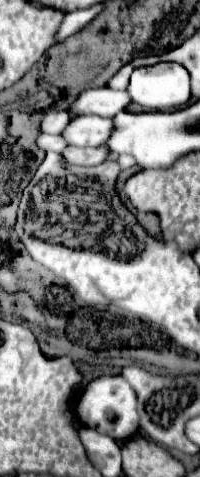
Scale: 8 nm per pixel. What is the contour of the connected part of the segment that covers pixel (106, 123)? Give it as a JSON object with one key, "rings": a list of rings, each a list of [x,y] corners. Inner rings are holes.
{"rings":[[[75,116],[61,132],[69,146],[103,146],[111,132],[111,118]]]}

